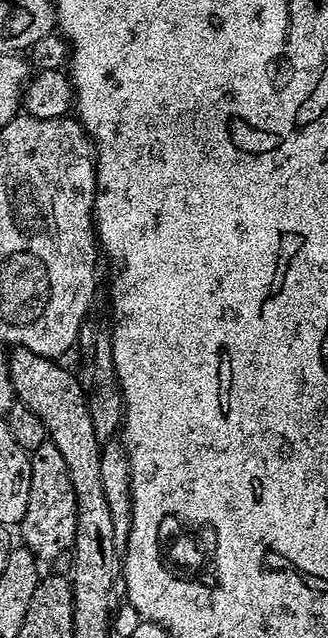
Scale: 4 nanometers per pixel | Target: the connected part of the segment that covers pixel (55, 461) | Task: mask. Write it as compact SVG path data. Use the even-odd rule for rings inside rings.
M42 442L33 455L31 462L31 490L27 498L27 514L23 514L19 531L22 545L28 546L40 557L56 558L70 551L75 538L75 522L77 521L77 499L75 490L69 486L69 471L53 445Z

